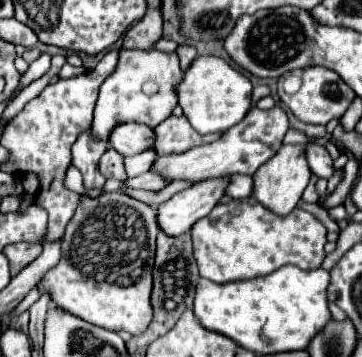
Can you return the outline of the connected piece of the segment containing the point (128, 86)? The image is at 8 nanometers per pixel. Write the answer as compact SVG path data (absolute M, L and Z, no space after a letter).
M120 50L116 70L106 76L100 86L100 96L94 108L94 122L92 132L100 140L108 140L110 130L122 122L140 122L150 128L156 128L164 122L178 104L176 98L176 84L182 80L182 70L178 64L176 52L160 52L152 50Z

